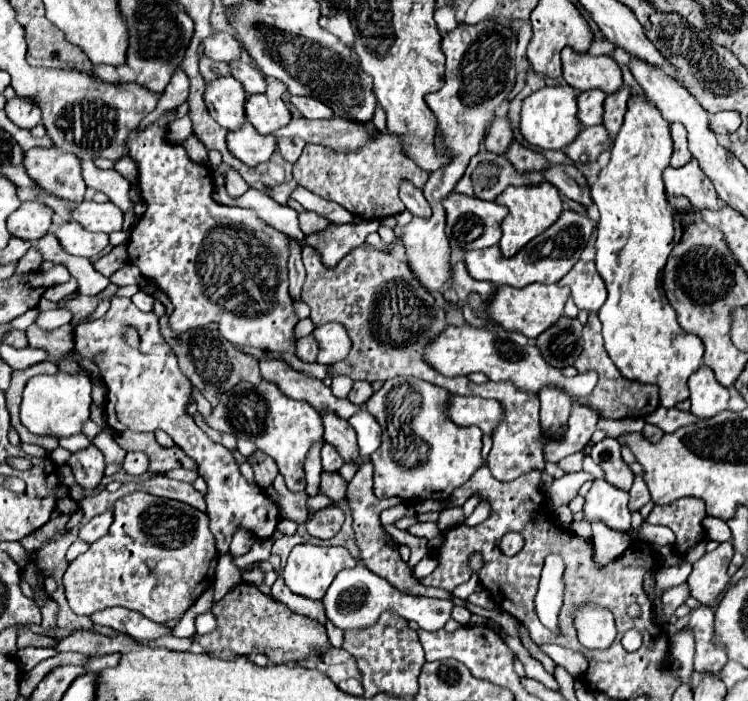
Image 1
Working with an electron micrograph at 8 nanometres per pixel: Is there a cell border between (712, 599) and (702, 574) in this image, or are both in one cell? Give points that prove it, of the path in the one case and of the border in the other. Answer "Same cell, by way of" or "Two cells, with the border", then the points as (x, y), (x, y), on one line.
Same cell, by way of (704, 587)

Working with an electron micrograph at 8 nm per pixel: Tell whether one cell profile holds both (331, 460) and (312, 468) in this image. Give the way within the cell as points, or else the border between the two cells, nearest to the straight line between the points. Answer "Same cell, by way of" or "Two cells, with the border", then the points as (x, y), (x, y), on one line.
Two cells, with the border (322, 473), (320, 451), (323, 447), (324, 442)

